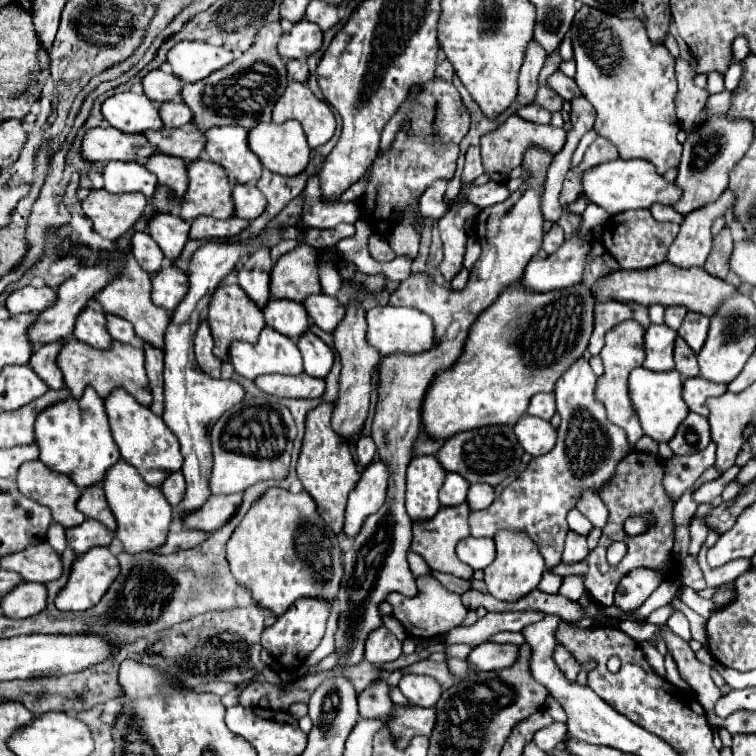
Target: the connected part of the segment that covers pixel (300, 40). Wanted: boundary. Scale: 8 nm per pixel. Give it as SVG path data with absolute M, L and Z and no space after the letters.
M302 19L294 23L292 29L282 35L278 51L284 61L290 61L290 59L308 59L320 47L322 47L320 27Z

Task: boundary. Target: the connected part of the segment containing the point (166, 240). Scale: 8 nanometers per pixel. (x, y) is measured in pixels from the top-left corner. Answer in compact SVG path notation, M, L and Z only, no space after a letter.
M164 213L156 215L148 223L148 233L158 243L158 247L162 249L162 253L166 255L168 261L176 261L180 257L180 253L184 251L188 239L190 239L188 229L190 229L188 221L182 221L180 217L170 217Z

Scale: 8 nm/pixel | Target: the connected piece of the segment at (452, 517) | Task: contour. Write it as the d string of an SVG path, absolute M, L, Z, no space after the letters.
M460 503L456 507L440 507L440 511L436 513L436 517L432 521L422 521L420 525L414 523L414 541L412 541L412 551L422 555L426 559L426 563L434 569L434 571L442 571L442 573L450 573L454 577L460 579L472 579L472 567L468 567L466 563L462 563L456 555L456 543L460 539L466 539L470 535L470 527L468 527L468 503Z

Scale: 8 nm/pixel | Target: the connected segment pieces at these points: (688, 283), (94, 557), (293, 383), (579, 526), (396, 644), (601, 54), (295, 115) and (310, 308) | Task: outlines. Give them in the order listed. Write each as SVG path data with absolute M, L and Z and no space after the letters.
M664 261L652 269L642 269L642 271L624 271L624 269L612 271L610 275L596 281L592 291L598 301L614 299L614 301L636 301L642 305L662 303L664 307L686 305L690 311L698 311L698 313L710 317L710 315L714 315L716 307L736 291L736 287L718 277L712 277L702 267L678 269L678 267L670 265L668 261Z
M92 547L88 553L78 557L72 565L70 579L66 587L56 597L56 607L60 611L86 611L112 585L118 577L118 559L108 547Z
M306 373L298 377L260 375L254 383L258 385L258 389L262 389L268 395L288 397L288 399L318 399L326 391L324 379L316 379Z
M576 509L568 513L568 525L572 531L576 531L578 535L584 535L584 537L588 537L588 533L592 531L592 523L582 513L578 513Z
M376 629L366 641L366 655L364 659L376 665L396 661L402 655L402 643L386 629Z
M586 5L574 17L570 39L574 45L574 61L578 65L574 81L596 109L594 129L598 131L598 135L612 141L618 147L622 159L644 157L656 167L660 175L664 175L670 167L676 167L680 163L682 145L676 141L676 135L680 131L674 111L674 97L678 87L674 75L674 59L668 49L664 45L652 45L648 41L642 21L618 19Z
M292 81L284 95L278 99L272 121L282 123L288 119L300 121L306 131L308 143L312 149L328 143L336 131L336 119L328 103L320 101L306 83Z
M324 293L308 297L304 301L304 307L308 315L314 319L314 323L326 333L334 333L336 325L344 319L344 313L346 313L346 307L338 303L336 297L328 297Z

